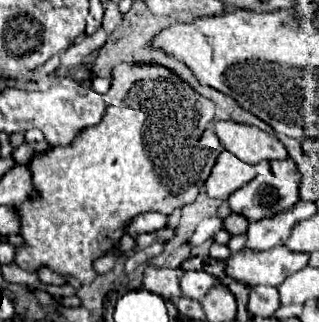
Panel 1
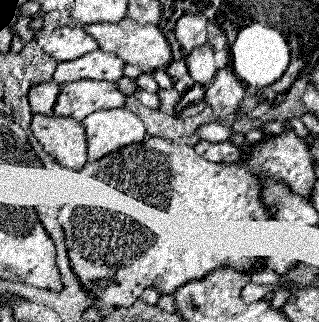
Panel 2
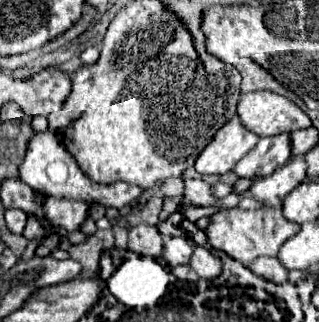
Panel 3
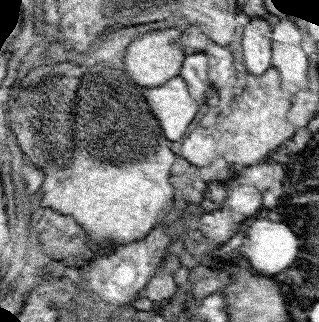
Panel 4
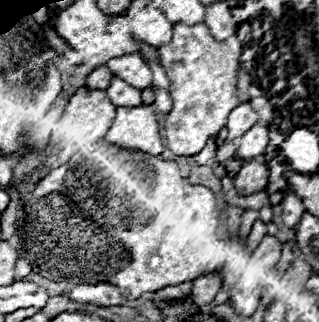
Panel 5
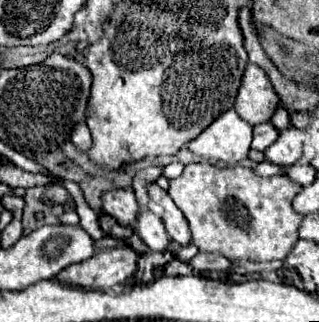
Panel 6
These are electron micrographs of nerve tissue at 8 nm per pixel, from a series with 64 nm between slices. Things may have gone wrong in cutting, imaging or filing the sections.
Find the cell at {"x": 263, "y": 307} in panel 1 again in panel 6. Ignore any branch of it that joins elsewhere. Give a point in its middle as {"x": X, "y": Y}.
{"x": 302, "y": 252}

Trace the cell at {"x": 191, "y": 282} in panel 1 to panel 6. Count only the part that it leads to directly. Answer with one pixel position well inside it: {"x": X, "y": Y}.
{"x": 153, "y": 232}

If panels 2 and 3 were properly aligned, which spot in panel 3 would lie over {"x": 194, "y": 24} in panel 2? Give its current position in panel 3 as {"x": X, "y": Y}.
{"x": 207, "y": 274}

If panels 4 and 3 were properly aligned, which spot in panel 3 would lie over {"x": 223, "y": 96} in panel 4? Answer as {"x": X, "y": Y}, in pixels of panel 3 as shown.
{"x": 252, "y": 190}

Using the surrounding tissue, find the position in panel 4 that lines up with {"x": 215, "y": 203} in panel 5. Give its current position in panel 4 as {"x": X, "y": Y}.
{"x": 166, "y": 213}

